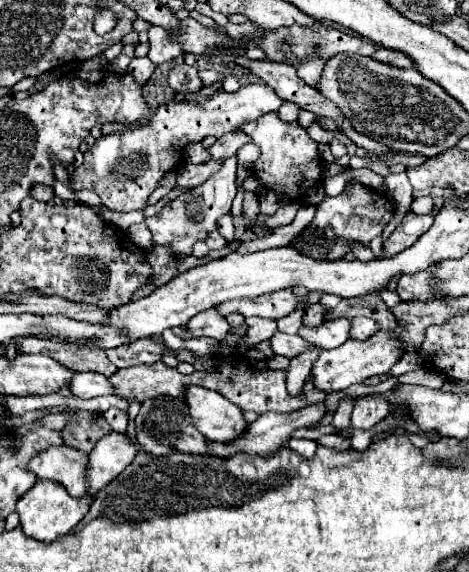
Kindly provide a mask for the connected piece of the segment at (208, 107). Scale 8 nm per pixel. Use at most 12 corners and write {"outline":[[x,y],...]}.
{"outline":[[268,85],[170,101],[96,139],[72,191],[140,211],[180,153],[278,111]]}

